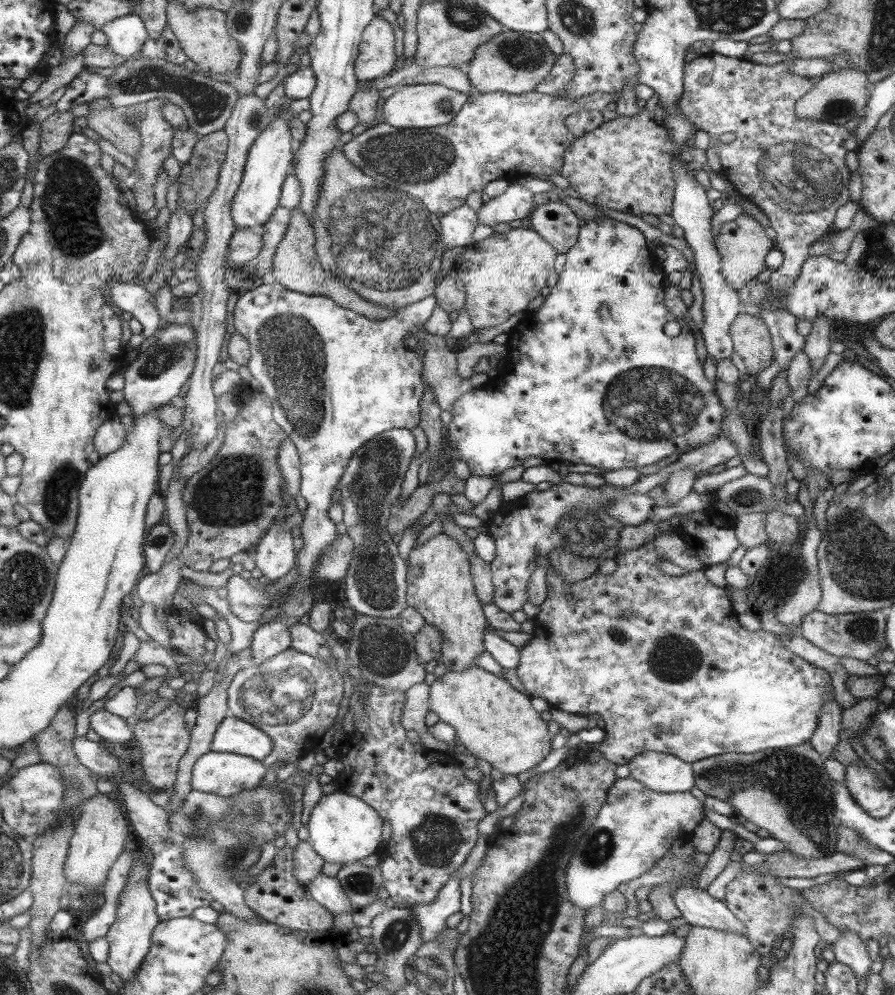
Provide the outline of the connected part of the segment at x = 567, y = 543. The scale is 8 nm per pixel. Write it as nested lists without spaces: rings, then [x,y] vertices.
[[[719,434],[710,442],[702,444],[693,450],[683,452],[674,461],[660,469],[655,474],[647,476],[637,475],[635,484],[626,487],[614,487],[601,485],[598,487],[586,487],[581,485],[557,482],[549,489],[536,491],[533,489],[527,492],[523,498],[509,504],[502,504],[498,511],[491,514],[483,525],[486,534],[494,542],[495,556],[488,564],[490,566],[491,584],[493,585],[491,603],[499,610],[511,614],[515,610],[521,610],[523,602],[527,602],[527,582],[531,573],[536,569],[535,556],[548,560],[552,550],[560,548],[566,550],[573,556],[587,558],[598,558],[599,554],[608,548],[617,546],[619,532],[624,524],[621,524],[615,517],[606,514],[606,508],[614,500],[619,500],[626,494],[647,494],[654,486],[662,486],[665,479],[677,470],[688,468],[693,470],[693,475],[701,474],[712,466],[724,464],[737,455],[737,451],[722,434]]]

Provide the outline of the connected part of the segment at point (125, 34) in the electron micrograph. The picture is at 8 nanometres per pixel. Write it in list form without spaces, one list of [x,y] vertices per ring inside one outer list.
[[[129,13],[105,24],[102,28],[110,38],[111,48],[127,60],[147,40],[144,22],[137,13]]]

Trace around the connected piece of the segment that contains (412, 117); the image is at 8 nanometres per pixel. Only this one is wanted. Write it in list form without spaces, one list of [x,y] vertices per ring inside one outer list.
[[[414,84],[399,86],[384,100],[382,117],[395,128],[431,128],[448,123],[467,102],[466,92],[457,92],[439,84]]]

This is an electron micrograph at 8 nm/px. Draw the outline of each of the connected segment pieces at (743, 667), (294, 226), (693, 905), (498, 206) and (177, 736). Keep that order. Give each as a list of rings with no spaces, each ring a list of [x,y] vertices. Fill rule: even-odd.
[[[652,541],[646,543],[645,545],[641,545],[637,547],[637,549],[633,549],[631,551],[625,551],[625,553],[617,553],[613,560],[616,562],[616,569],[613,573],[609,575],[601,575],[596,571],[596,574],[592,574],[589,578],[585,580],[580,580],[579,582],[572,582],[569,584],[564,580],[561,580],[560,577],[556,575],[556,572],[549,565],[546,570],[546,579],[545,584],[547,587],[546,599],[539,605],[539,612],[537,615],[533,617],[534,627],[532,628],[532,639],[525,645],[519,648],[519,658],[518,663],[516,664],[514,670],[517,678],[519,678],[519,682],[521,685],[525,687],[525,690],[529,692],[532,698],[541,698],[543,699],[549,709],[560,710],[563,712],[567,712],[569,714],[586,716],[587,714],[598,714],[605,723],[603,726],[603,730],[605,732],[604,740],[599,744],[599,752],[601,756],[604,756],[606,759],[613,761],[613,764],[616,765],[626,765],[631,759],[636,758],[638,755],[641,755],[643,752],[652,751],[652,752],[661,752],[665,754],[669,754],[680,758],[685,762],[695,762],[696,760],[701,760],[705,758],[710,758],[713,756],[719,756],[719,754],[726,753],[738,753],[738,754],[752,754],[755,752],[760,752],[761,750],[766,750],[767,748],[775,748],[775,749],[785,749],[790,748],[791,746],[800,746],[804,743],[809,743],[809,740],[813,737],[813,732],[817,728],[817,717],[819,717],[819,709],[821,709],[821,705],[823,705],[823,695],[832,694],[832,680],[825,670],[821,670],[819,668],[813,667],[813,665],[807,663],[806,660],[801,659],[797,655],[793,655],[791,651],[785,649],[785,646],[779,642],[779,639],[775,637],[775,634],[770,632],[765,632],[764,630],[757,629],[756,631],[745,631],[741,630],[741,627],[737,624],[737,620],[735,620],[735,614],[731,612],[731,602],[727,600],[727,596],[725,596],[725,588],[720,588],[713,585],[710,581],[707,580],[707,577],[704,575],[704,568],[699,570],[691,570],[685,571],[683,574],[678,574],[677,576],[669,576],[667,574],[659,574],[659,569],[655,562],[657,562],[660,558],[658,554],[655,552],[654,546],[652,545]]]
[[[295,208],[291,210],[291,220],[289,220],[288,231],[285,232],[284,239],[276,248],[276,254],[272,258],[271,276],[274,282],[279,283],[283,288],[293,292],[303,292],[306,295],[328,296],[336,301],[338,305],[351,309],[358,315],[372,321],[378,321],[386,316],[391,316],[395,310],[392,308],[381,308],[372,302],[363,300],[355,291],[347,288],[340,280],[327,274],[321,269],[319,258],[316,257],[316,236],[313,232],[310,221],[305,215]]]
[[[685,885],[670,895],[679,909],[679,915],[685,920],[686,927],[697,925],[747,937],[745,924],[733,916],[723,900],[711,897],[705,890]]]
[[[510,183],[500,196],[491,197],[477,212],[479,225],[493,227],[514,220],[524,221],[535,208],[533,195],[525,186]]]
[[[169,703],[165,710],[161,710],[153,718],[135,723],[132,727],[132,747],[136,751],[136,760],[141,761],[144,778],[151,786],[170,790],[176,782],[178,764],[188,751],[191,733],[187,732],[183,722],[183,707]]]

